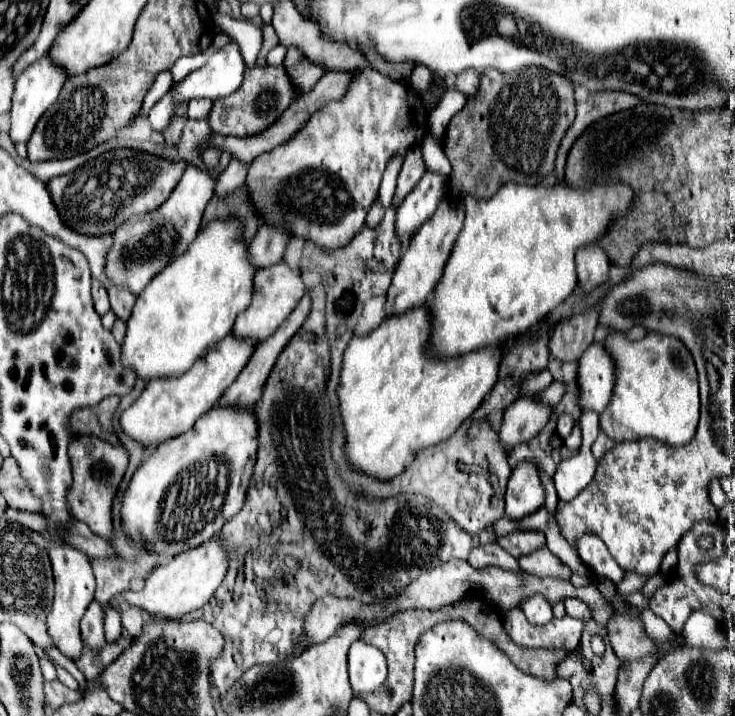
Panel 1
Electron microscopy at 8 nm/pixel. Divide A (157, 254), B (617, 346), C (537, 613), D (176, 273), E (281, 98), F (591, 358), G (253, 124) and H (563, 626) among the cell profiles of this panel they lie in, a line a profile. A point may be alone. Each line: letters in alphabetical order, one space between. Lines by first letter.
A
B
C
D
E G
F
H

